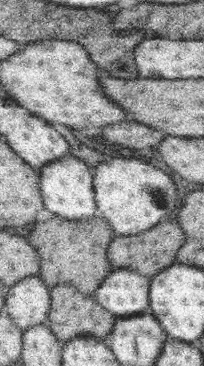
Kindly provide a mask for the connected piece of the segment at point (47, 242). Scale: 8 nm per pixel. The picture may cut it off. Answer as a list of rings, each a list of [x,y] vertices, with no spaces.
[[[55,215],[52,220],[42,222],[32,230],[30,242],[38,248],[38,252],[42,256],[42,262],[44,262],[42,278],[44,278],[44,282],[48,282],[48,286],[72,284],[89,296],[93,295],[90,292],[98,290],[102,280],[114,270],[107,257],[107,250],[110,248],[116,232],[105,218],[100,220],[98,215],[94,218],[72,222],[72,220]]]

